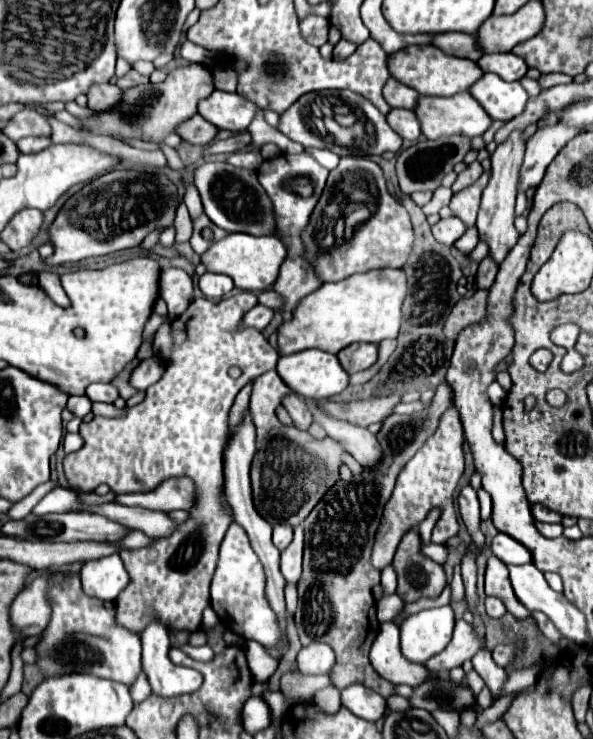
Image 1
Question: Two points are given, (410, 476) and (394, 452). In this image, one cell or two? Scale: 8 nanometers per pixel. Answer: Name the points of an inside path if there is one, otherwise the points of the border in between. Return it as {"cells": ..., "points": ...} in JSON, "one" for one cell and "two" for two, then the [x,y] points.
{"cells":"two","points":[[385,507],[391,498],[402,468],[416,455],[416,452],[420,450],[431,436]]}

